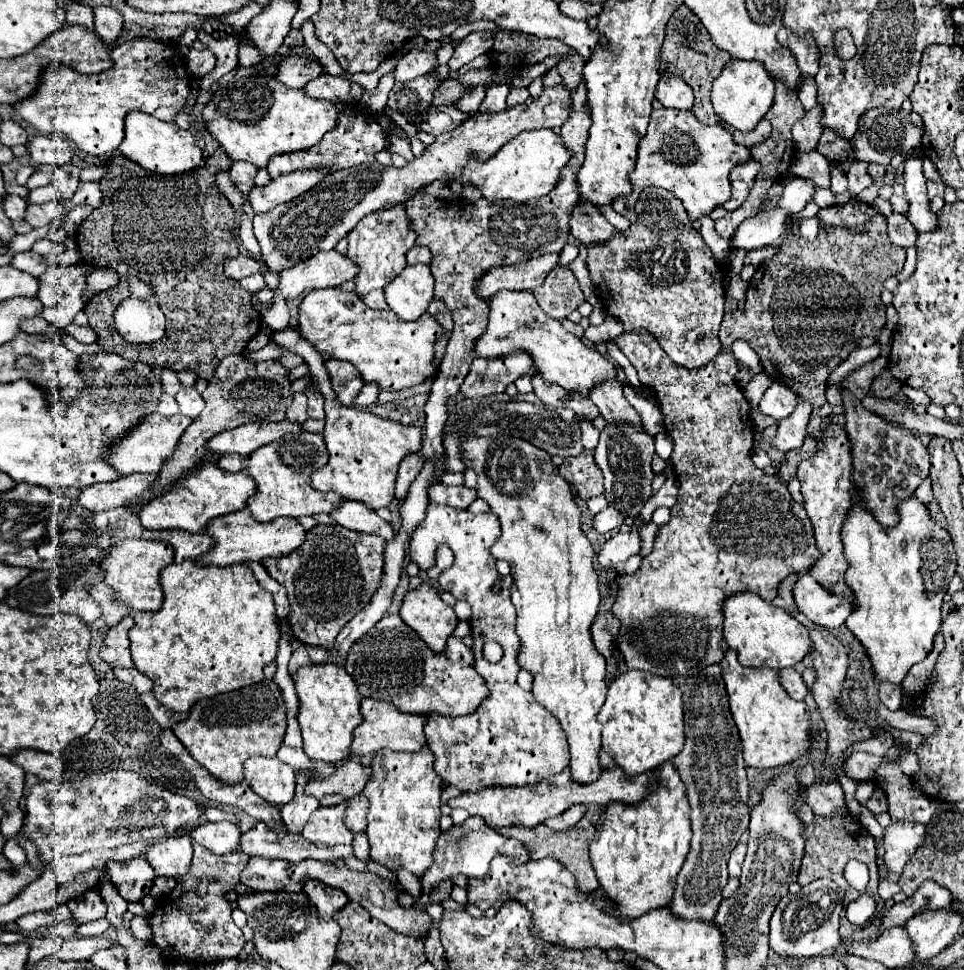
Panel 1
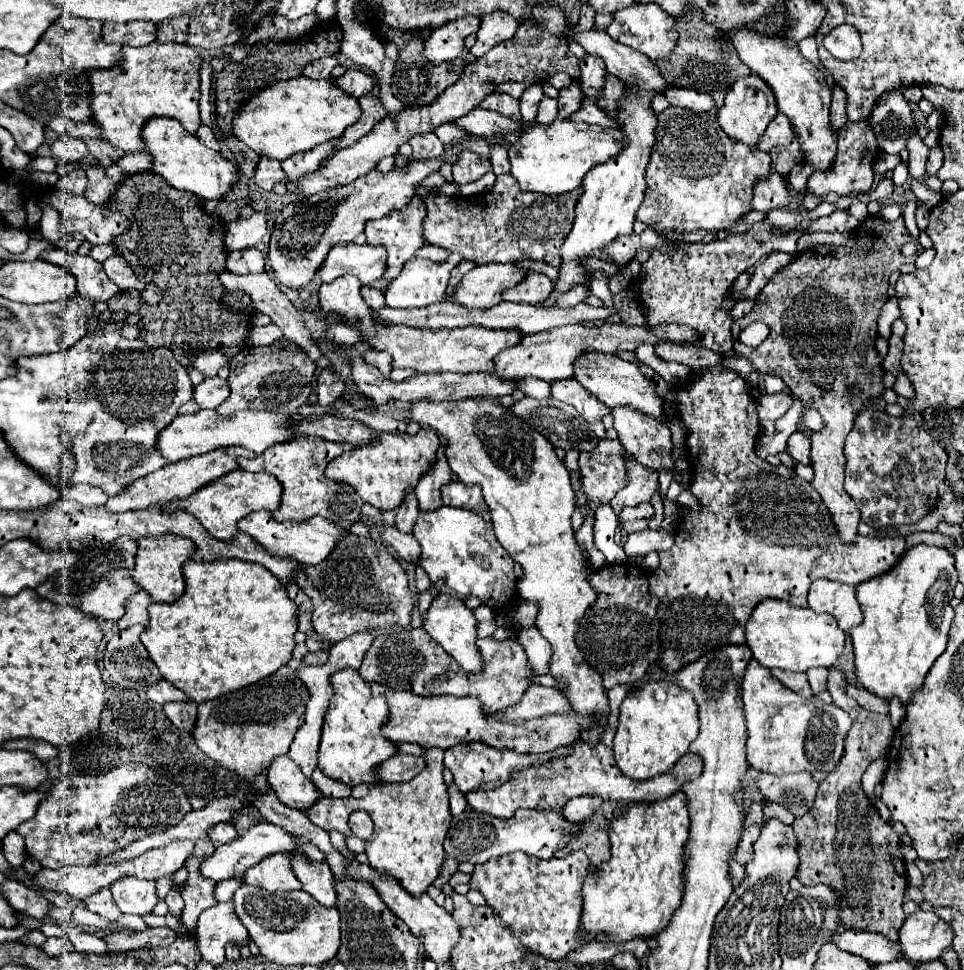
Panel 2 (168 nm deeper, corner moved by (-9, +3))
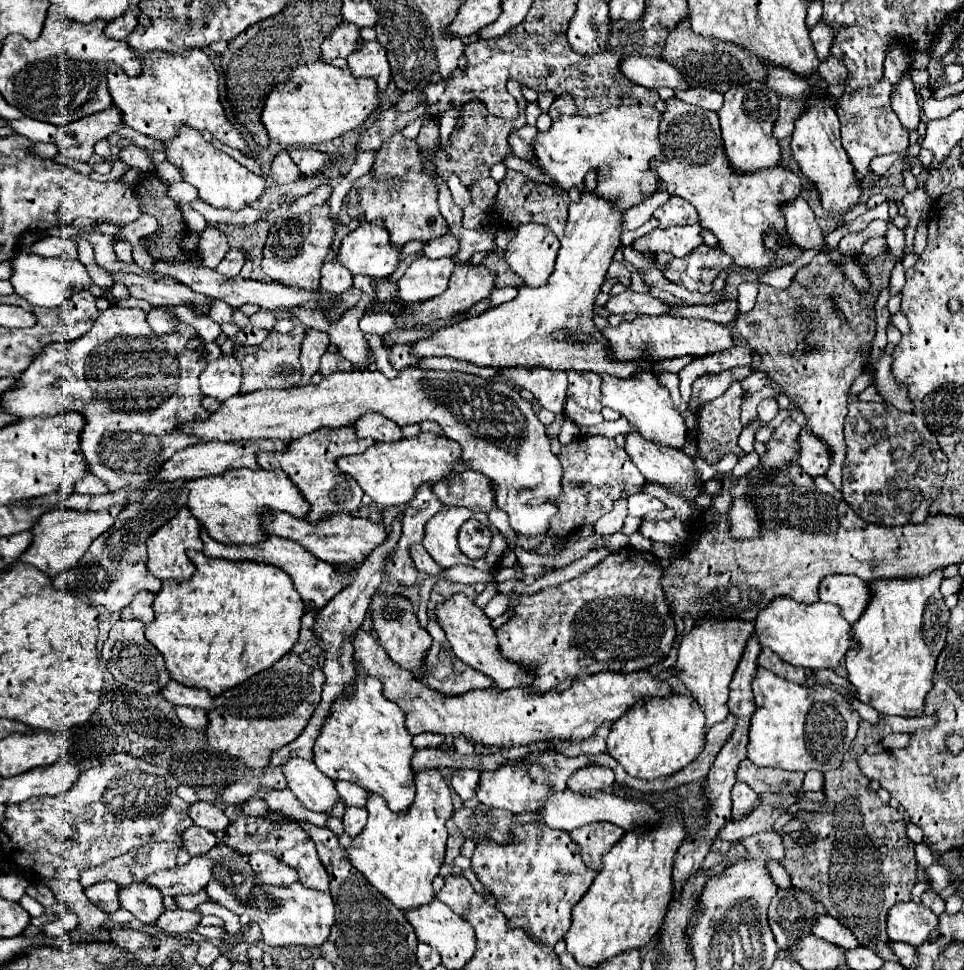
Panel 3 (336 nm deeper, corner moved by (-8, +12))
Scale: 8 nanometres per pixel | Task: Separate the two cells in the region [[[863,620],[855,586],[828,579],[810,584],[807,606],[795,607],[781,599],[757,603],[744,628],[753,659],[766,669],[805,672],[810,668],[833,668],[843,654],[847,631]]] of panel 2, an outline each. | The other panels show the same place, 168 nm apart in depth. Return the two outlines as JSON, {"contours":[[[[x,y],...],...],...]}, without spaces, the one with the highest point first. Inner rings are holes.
{"contours":[[[[822,578],[813,581],[807,594],[807,607],[818,614],[827,613],[834,617],[838,627],[845,632],[857,626],[863,620],[860,604],[858,604],[855,594],[855,586],[838,581]]],[[[768,598],[757,603],[744,628],[746,644],[753,659],[766,669],[784,669],[784,671],[805,672],[810,668],[833,668],[843,654],[847,632],[842,631],[834,617],[827,613],[818,614],[807,606],[795,607],[781,599]]]]}

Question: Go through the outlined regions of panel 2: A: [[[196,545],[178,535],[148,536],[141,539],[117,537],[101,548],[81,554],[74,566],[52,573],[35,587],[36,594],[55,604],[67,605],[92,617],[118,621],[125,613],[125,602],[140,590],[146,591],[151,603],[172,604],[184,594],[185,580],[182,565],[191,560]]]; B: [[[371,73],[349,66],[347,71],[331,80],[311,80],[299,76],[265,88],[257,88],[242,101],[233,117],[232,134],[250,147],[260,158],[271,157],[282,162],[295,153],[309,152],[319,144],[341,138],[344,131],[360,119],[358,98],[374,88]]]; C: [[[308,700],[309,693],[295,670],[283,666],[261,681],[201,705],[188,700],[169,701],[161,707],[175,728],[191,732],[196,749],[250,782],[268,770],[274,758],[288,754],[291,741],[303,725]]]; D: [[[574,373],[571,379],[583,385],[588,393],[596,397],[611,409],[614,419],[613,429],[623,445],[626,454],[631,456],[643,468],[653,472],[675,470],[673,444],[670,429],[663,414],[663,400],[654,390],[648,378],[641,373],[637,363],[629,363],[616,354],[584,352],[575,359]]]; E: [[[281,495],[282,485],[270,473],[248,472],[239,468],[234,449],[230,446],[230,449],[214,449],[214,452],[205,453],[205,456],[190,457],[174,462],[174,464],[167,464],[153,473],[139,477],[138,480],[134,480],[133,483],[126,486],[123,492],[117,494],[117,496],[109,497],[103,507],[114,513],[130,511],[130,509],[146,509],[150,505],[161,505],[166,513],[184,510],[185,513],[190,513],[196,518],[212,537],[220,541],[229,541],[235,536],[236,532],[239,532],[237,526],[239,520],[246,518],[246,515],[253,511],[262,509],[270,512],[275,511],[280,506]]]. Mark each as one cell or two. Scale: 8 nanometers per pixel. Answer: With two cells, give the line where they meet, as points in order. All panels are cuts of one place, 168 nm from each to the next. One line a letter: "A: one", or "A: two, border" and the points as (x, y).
A: two, border (137, 540), (134, 566), (130, 574), (141, 589)
B: two, border (333, 79), (333, 82), (343, 92), (350, 94), (356, 100)
C: two, border (197, 705), (195, 718), (192, 731)
D: two, border (611, 410), (621, 404), (629, 404), (633, 408), (653, 416), (666, 424)
E: two, border (239, 468), (226, 472), (202, 485), (184, 498), (175, 499), (163, 506)

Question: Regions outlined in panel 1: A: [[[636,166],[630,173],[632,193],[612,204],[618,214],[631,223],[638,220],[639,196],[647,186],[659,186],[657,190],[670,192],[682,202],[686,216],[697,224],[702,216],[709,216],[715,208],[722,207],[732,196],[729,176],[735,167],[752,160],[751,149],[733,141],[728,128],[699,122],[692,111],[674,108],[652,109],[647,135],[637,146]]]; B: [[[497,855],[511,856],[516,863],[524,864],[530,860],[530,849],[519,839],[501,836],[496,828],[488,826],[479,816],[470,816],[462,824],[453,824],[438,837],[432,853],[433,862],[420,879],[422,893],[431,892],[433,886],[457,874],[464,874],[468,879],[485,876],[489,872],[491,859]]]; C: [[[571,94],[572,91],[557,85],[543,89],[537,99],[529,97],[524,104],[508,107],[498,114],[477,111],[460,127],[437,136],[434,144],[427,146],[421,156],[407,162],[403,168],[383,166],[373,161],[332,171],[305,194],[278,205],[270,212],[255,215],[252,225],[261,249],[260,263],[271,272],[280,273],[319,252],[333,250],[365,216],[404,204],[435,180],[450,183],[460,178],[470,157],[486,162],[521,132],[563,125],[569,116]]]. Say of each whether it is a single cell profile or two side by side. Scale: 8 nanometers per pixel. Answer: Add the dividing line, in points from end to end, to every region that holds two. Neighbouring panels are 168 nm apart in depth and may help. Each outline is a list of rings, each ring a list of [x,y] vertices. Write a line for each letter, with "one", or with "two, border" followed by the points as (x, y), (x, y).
A: one
B: one
C: one

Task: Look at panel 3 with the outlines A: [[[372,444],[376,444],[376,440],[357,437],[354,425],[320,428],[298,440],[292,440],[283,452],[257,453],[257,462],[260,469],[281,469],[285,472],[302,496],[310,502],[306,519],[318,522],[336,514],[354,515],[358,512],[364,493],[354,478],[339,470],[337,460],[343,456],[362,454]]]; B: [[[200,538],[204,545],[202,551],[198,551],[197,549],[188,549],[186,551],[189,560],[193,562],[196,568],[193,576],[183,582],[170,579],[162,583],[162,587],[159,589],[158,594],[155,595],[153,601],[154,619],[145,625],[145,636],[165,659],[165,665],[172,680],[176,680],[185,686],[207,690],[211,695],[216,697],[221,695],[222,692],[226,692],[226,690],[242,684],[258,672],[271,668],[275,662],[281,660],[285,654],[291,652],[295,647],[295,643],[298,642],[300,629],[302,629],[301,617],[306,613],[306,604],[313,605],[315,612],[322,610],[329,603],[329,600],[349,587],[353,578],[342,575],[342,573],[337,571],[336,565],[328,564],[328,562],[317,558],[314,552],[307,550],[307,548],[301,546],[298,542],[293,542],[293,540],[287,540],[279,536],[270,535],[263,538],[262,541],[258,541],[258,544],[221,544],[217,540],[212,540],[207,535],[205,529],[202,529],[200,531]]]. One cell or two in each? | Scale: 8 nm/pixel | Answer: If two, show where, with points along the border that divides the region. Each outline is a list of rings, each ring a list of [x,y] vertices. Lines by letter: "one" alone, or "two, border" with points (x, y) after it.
A: one
B: two, border (202, 550), (211, 557), (246, 559), (280, 567), (291, 578), (296, 592), (306, 603)

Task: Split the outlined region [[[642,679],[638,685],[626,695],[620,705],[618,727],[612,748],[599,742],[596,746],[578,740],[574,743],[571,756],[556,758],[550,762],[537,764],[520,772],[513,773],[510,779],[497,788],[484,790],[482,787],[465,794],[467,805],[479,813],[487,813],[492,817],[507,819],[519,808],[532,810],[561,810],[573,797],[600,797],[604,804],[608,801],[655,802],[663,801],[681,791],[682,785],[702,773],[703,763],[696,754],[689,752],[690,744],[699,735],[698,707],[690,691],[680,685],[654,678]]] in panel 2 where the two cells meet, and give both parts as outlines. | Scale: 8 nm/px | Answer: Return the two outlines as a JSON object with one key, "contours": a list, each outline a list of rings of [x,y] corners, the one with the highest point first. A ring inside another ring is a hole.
{"contours":[[[[650,679],[634,685],[622,701],[611,748],[620,771],[633,781],[649,780],[672,770],[699,735],[698,707],[692,693],[675,683]]],[[[578,740],[574,743],[571,756],[556,758],[550,762],[537,764],[520,772],[513,773],[510,779],[497,788],[484,790],[482,787],[465,794],[467,805],[479,813],[487,813],[492,817],[507,819],[512,817],[519,808],[532,810],[561,810],[573,797],[600,797],[604,804],[608,801],[655,802],[663,801],[681,791],[682,785],[691,781],[702,773],[703,763],[696,754],[690,752],[678,759],[672,770],[652,777],[645,781],[633,781],[626,777],[618,765],[613,751],[604,743],[596,746]]]]}

